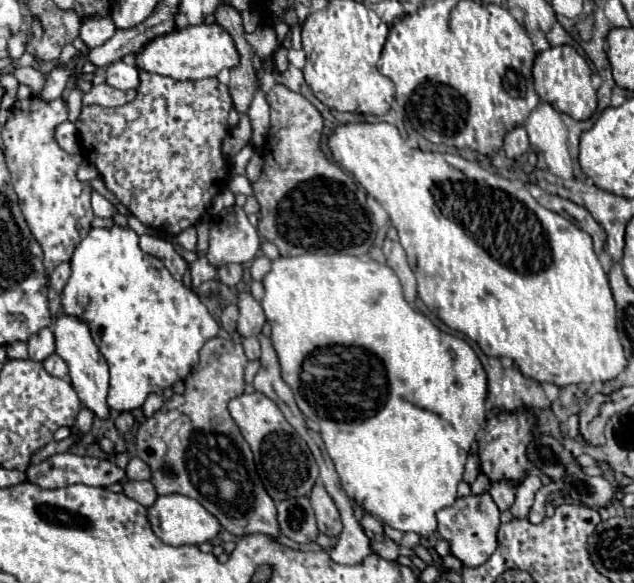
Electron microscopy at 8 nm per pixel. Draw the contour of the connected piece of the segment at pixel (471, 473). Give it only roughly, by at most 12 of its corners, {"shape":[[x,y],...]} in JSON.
{"shape":[[471,452],[465,464],[463,477],[473,483],[479,474],[479,458]]}

